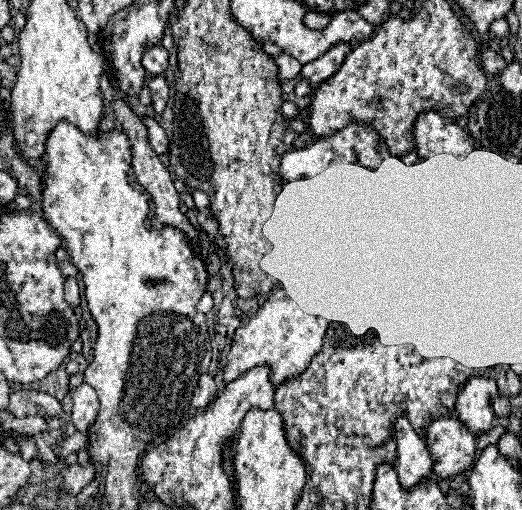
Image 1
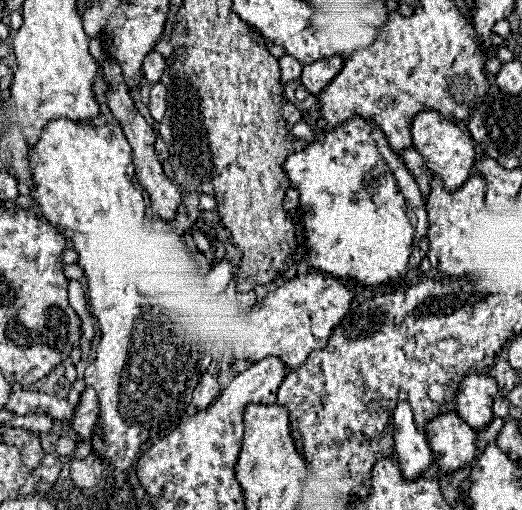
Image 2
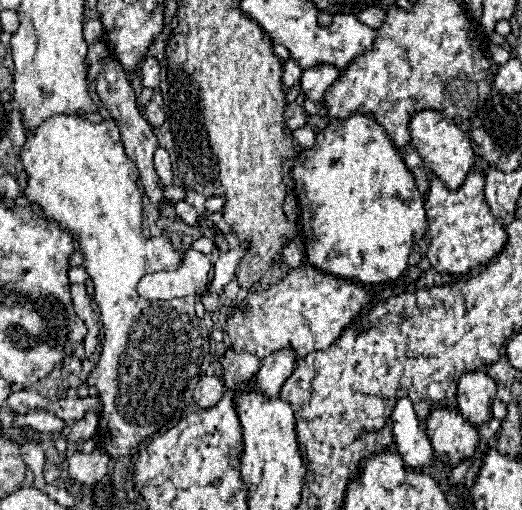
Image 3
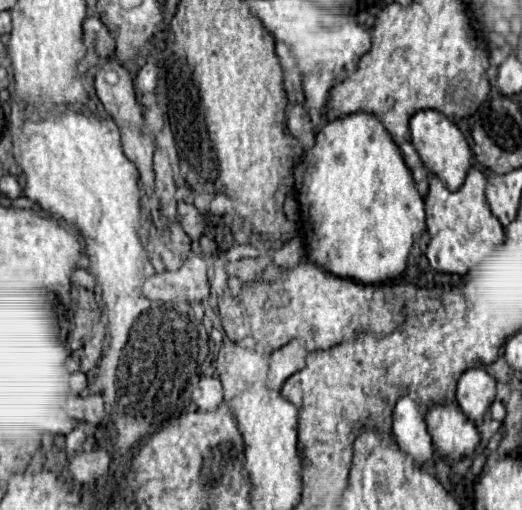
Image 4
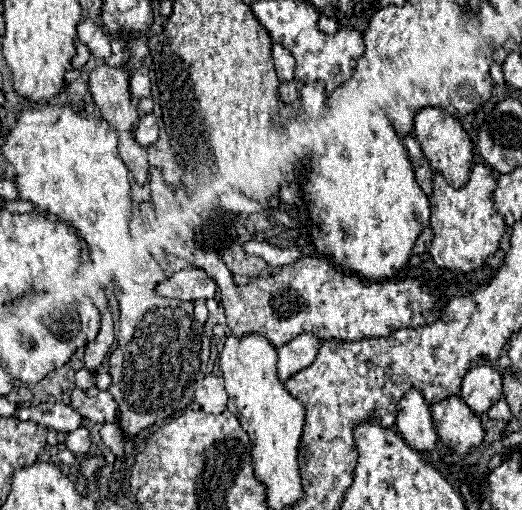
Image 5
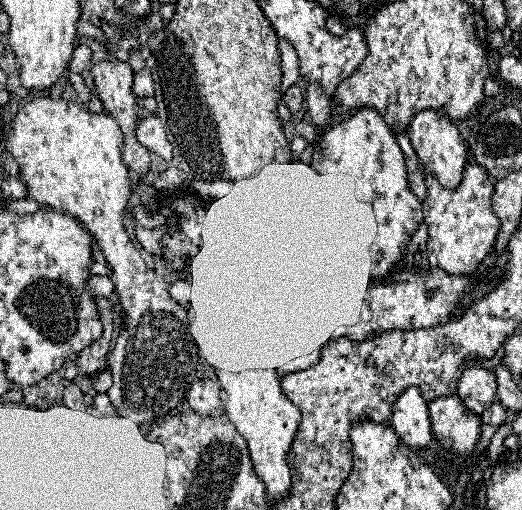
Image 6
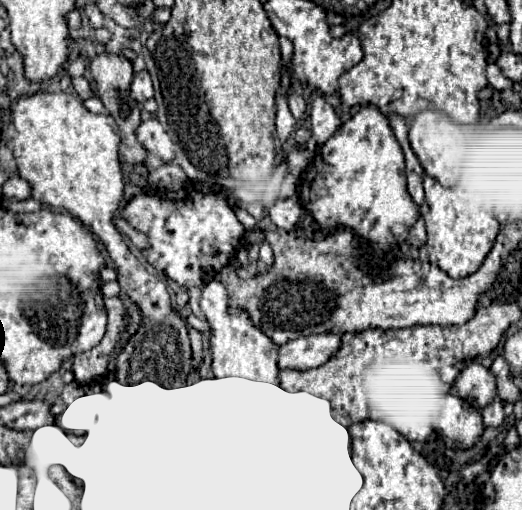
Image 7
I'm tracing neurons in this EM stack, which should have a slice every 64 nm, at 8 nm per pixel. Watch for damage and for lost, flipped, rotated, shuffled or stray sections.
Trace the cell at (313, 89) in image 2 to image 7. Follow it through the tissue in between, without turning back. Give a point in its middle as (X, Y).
(325, 123)

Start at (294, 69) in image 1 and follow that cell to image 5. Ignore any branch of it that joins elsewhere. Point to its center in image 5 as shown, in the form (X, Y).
(287, 91)

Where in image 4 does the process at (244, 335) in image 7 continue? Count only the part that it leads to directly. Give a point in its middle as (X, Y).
(269, 424)

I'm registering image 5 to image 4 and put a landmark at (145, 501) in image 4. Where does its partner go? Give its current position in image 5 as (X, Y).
(150, 498)

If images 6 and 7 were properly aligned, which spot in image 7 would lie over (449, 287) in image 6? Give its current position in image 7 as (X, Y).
(449, 287)

